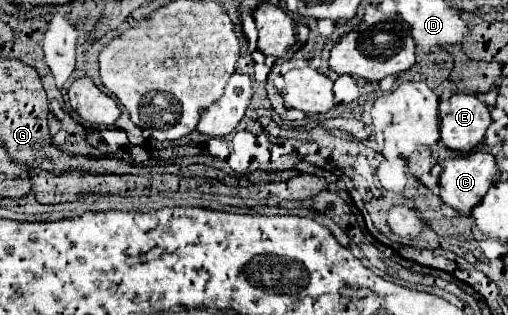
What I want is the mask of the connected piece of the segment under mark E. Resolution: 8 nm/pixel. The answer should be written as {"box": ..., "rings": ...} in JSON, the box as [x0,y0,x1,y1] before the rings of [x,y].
{"box":[440,94,492,152],"rings":[[[452,94],[440,102],[440,140],[446,148],[470,152],[492,124],[490,110],[474,94]]]}

